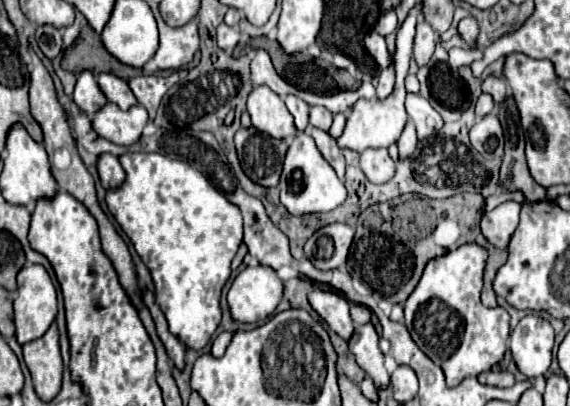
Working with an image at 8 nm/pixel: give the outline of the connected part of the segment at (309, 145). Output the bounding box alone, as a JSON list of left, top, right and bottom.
[278,132,346,216]

